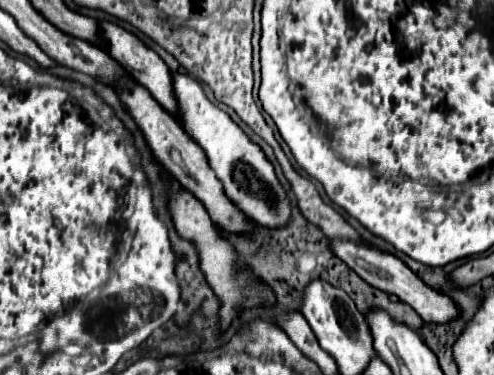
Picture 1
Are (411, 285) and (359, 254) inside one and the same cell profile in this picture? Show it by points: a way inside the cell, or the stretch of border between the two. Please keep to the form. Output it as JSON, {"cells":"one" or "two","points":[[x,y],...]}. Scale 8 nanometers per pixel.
{"cells":"one","points":[[398,273]]}

